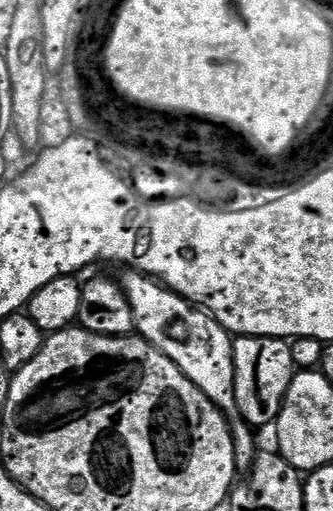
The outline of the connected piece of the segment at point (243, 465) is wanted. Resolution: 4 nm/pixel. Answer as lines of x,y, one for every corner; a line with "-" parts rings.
128,272
122,278
124,294
130,300
132,315
136,321
134,330
154,348
158,348
194,385
224,413
234,440
234,464
241,475
249,474
254,468
258,453
253,427
242,416
238,400
234,396
234,356
232,355
233,335
222,329
208,315
207,310
193,306
182,296
168,287
160,285
155,278
139,272

